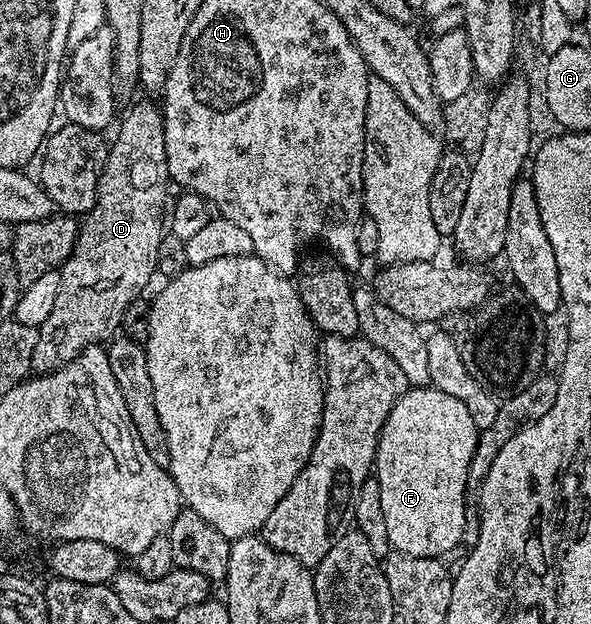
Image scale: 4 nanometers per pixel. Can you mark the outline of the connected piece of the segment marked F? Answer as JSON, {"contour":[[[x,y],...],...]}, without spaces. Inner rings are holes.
{"contour":[[[411,387],[391,407],[377,444],[375,479],[379,483],[379,507],[383,509],[387,539],[396,552],[441,559],[460,543],[465,533],[465,488],[471,485],[469,468],[478,432],[459,399],[432,387]]]}

